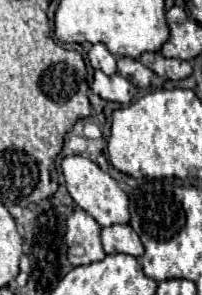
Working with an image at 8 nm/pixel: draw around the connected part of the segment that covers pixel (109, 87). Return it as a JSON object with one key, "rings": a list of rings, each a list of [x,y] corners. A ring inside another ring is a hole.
{"rings":[[[102,71],[94,73],[92,91],[106,101],[114,101],[114,103],[122,103],[122,105],[128,105],[136,95],[136,87],[128,79],[124,79],[118,73],[104,75]]]}

